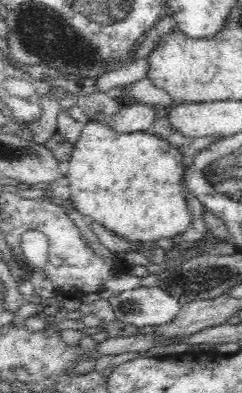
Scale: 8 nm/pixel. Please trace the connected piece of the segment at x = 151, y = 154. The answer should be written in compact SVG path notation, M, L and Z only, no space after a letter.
M89 120L84 125L80 138L74 144L65 182L70 186L71 202L77 211L90 216L98 222L140 246L153 248L153 243L159 238L171 238L181 234L191 224L191 211L187 208L184 187L184 172L188 163L181 147L171 144L166 138L152 131L117 132L106 122Z

